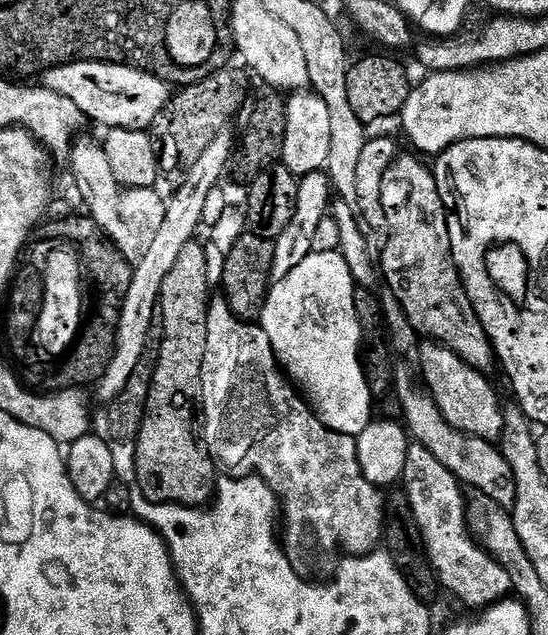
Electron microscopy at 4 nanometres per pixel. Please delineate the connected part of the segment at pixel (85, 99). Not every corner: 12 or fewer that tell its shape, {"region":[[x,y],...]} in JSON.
{"region":[[77,61],[43,74],[104,129],[151,130],[170,104],[154,74]]}

